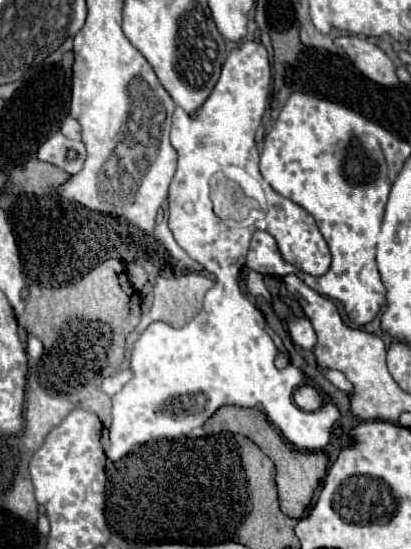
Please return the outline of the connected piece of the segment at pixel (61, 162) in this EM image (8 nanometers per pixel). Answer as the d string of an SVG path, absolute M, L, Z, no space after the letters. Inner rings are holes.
M62 133L50 135L40 147L38 147L38 159L48 161L66 173L74 175L82 169L84 159L86 159L86 149L82 141L72 141L64 137Z

